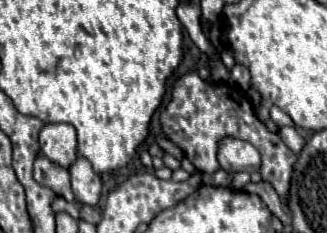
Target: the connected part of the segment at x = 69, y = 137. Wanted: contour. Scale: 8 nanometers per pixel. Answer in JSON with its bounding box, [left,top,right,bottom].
[39,123,77,167]

